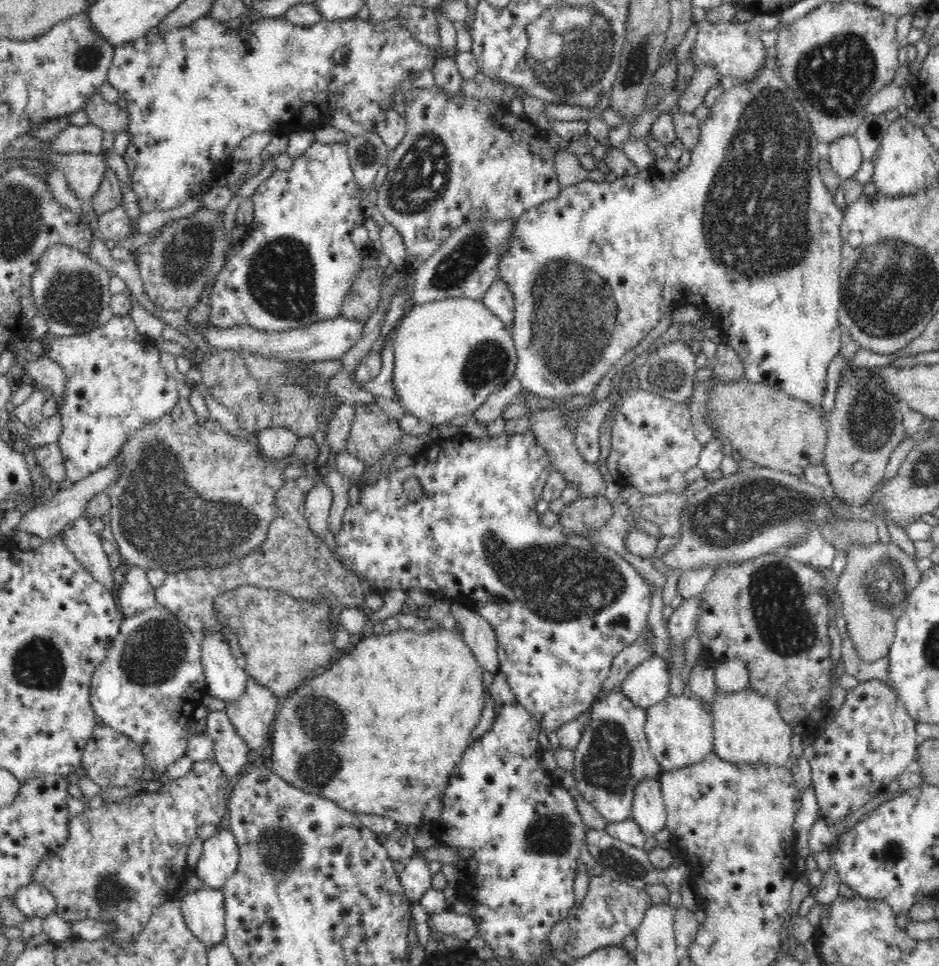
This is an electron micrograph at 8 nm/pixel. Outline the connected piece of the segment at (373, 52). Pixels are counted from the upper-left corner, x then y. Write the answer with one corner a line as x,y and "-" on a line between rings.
204,16
182,28
164,32
162,36
159,36
157,27
155,27
148,31
146,36
142,36
138,38
138,40
120,44
120,46
115,47
113,61
107,72
107,81
120,91
120,96
124,96
126,99
125,109
127,110
128,117
127,132
130,134
130,142
128,146
126,146
125,152
121,155
127,164
129,177
132,181
131,186
134,188
140,211
142,213
168,211
182,205
189,200
196,184
200,184
200,182
216,176
216,174
218,174
218,172
216,172
216,166
229,161
232,152
240,146
243,138
255,132
273,131
275,133
282,133
282,130
284,130
288,124
294,124
293,126
302,124
302,126
304,126
304,122
311,122
317,127
325,126
329,124
329,120
332,120
332,114
330,113
340,109
348,112
350,118
355,123
365,126
374,125
376,116
379,116
380,112
392,110
395,105
400,102
401,96
408,90
410,85
410,82
406,82
406,80
416,78
416,76
422,74
424,70
432,71
432,66
434,66
437,58
434,49
423,45
412,37
412,33
410,33
408,27
400,21
400,17
384,20
382,24
372,24
371,20
361,20
356,17
336,21
322,19
320,22
317,22
316,25
299,27
290,22
286,17
277,16
257,19
252,22
246,30
241,29
240,32
238,32
237,30
224,27
220,20

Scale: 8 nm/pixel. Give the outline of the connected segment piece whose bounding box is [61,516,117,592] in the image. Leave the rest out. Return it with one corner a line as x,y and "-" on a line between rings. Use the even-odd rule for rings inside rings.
84,516
76,519
71,525
71,529
65,529
61,534
65,546
91,573
96,582
103,584
106,590
112,592
117,585
112,577
108,555
102,549
99,534
92,530

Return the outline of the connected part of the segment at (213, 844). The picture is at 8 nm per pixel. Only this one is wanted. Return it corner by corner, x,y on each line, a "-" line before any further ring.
229,829
220,830
203,842
203,851
193,874
202,880
205,888
221,889
236,872
239,858
235,836

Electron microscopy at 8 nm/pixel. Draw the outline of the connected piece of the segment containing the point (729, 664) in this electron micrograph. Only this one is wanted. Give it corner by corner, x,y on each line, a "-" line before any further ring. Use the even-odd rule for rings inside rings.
727,659
717,665
715,680
717,692
742,692
749,687
750,671
743,660

